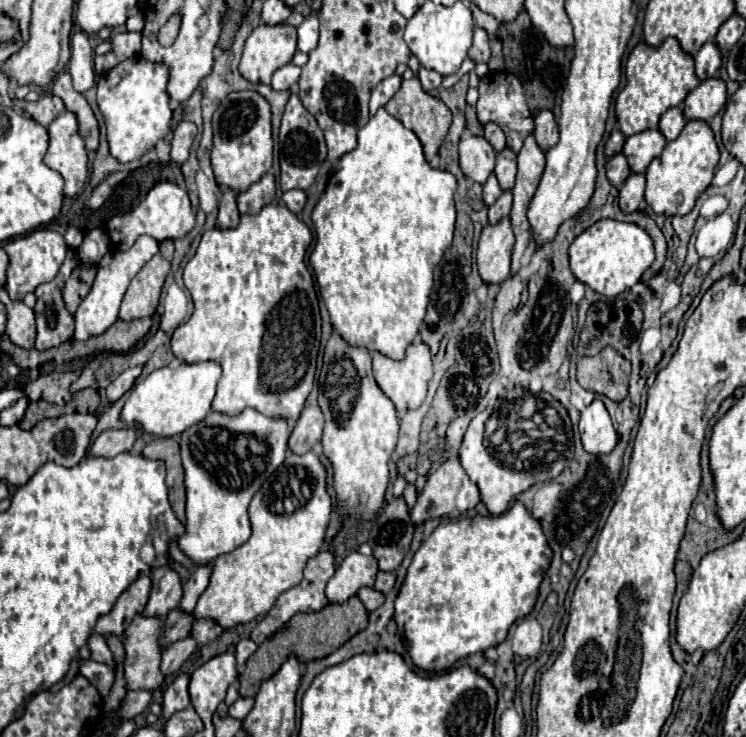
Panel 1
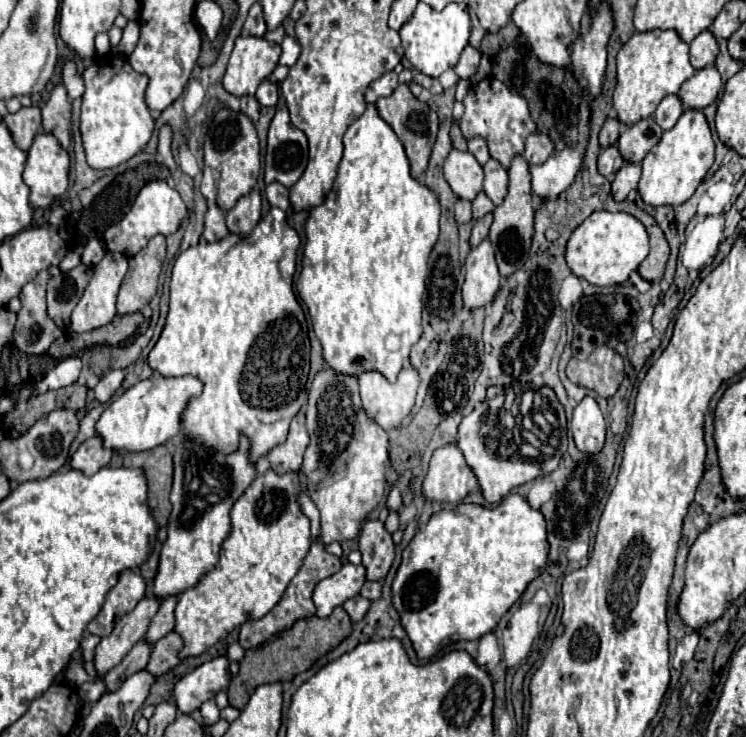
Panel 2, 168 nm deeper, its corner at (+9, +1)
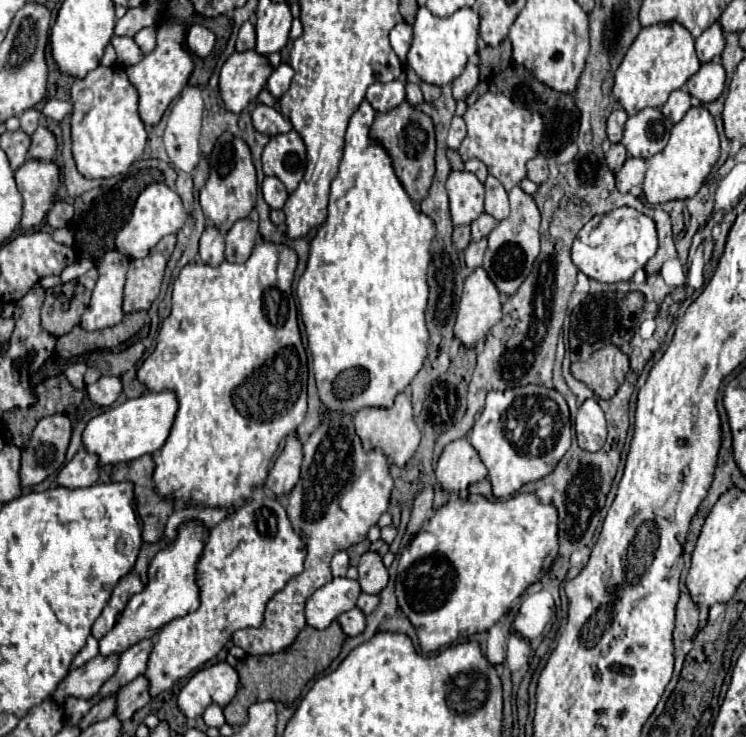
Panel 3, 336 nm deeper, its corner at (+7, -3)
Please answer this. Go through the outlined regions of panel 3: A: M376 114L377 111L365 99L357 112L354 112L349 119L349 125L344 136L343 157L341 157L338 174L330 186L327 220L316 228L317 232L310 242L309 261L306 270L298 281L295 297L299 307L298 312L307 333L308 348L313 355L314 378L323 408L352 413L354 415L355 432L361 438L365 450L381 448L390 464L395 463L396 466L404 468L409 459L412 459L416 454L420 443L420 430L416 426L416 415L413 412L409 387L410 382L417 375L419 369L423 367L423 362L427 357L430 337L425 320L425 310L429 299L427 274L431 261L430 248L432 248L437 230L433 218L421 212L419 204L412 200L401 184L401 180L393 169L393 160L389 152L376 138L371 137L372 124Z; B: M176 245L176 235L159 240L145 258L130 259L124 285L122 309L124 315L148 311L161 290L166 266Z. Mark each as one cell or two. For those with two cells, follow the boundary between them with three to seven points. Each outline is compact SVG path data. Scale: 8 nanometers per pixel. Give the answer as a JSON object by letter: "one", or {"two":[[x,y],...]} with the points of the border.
{"A":{"two":[[408,390],[399,391],[391,404],[366,405],[359,408],[355,414]]},"B":"one"}

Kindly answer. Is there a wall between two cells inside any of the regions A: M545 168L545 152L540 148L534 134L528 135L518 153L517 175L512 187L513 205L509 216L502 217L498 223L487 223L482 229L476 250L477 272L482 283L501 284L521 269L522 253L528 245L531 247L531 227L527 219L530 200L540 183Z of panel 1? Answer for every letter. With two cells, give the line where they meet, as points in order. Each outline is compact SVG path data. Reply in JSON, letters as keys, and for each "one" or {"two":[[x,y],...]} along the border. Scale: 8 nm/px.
{"A":{"two":[[509,216],[514,236],[510,255],[510,275]]}}

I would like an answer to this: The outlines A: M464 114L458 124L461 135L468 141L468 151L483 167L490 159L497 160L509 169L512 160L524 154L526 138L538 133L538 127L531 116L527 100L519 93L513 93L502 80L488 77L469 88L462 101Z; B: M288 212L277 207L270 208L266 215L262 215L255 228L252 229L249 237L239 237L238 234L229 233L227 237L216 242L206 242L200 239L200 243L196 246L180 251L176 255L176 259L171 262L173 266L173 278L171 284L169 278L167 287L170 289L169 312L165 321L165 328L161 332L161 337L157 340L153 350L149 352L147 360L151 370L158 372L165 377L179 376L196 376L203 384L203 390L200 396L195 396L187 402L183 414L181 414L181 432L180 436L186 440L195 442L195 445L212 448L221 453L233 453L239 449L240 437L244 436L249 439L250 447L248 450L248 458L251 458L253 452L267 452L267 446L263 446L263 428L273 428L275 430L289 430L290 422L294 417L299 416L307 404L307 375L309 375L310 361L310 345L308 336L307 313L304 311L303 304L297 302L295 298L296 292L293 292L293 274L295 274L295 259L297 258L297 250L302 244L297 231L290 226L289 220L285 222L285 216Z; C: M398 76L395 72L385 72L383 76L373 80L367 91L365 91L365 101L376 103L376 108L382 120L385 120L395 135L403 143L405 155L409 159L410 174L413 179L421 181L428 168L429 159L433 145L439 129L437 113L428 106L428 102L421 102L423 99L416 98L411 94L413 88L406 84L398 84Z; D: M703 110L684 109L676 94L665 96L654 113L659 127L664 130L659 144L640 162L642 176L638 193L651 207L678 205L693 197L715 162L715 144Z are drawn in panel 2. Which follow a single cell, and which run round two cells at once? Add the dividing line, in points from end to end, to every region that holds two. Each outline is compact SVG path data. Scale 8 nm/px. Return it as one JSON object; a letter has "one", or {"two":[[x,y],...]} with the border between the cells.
{"A":{"two":[[467,140],[477,136],[480,137],[486,143],[490,158]]},"B":"one","C":{"two":[[398,84],[389,95],[381,97],[376,103]]},"D":{"two":[[684,109],[676,122],[664,131]]}}

